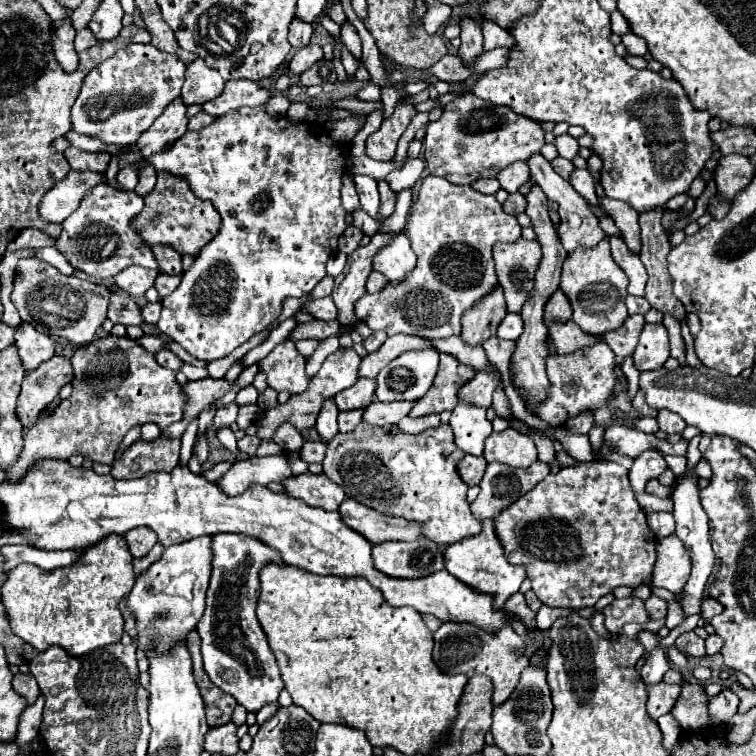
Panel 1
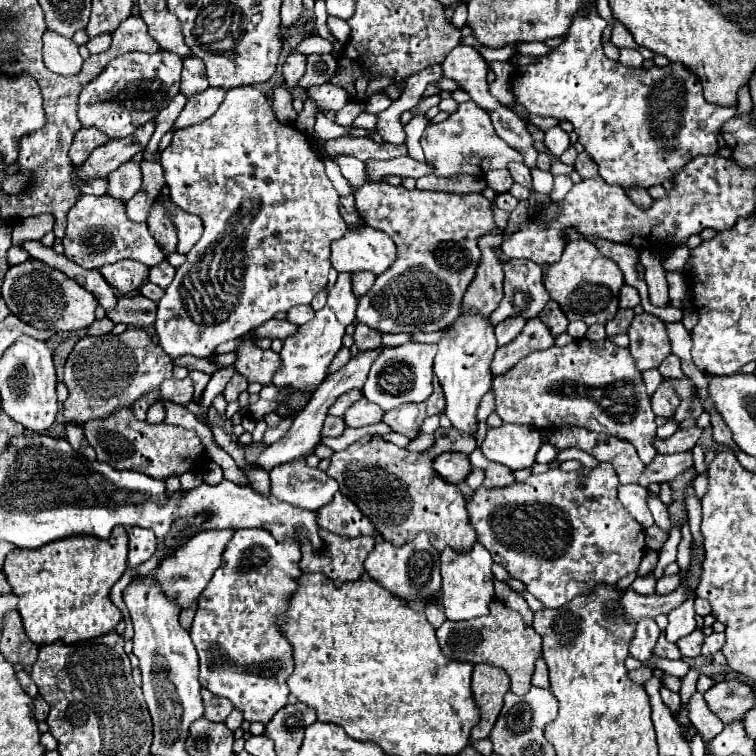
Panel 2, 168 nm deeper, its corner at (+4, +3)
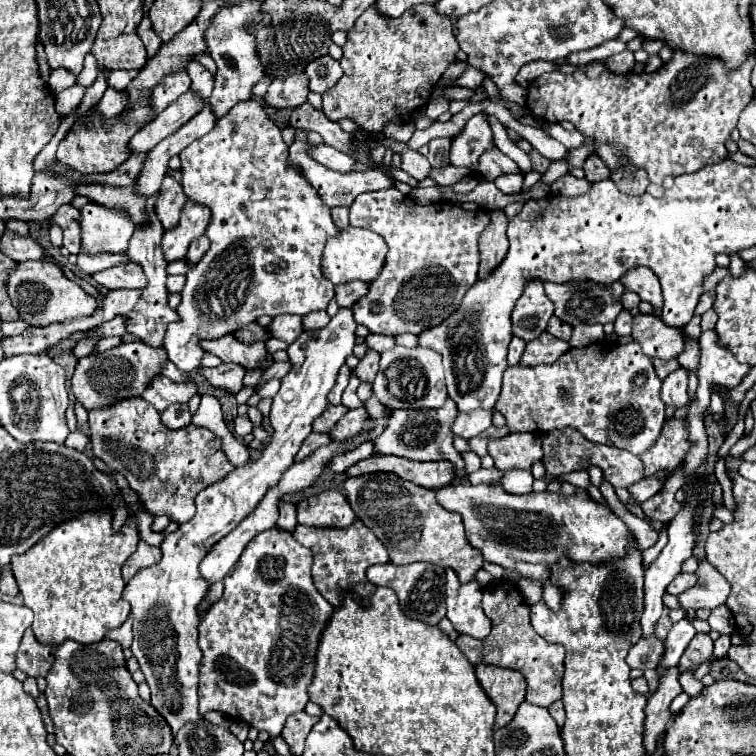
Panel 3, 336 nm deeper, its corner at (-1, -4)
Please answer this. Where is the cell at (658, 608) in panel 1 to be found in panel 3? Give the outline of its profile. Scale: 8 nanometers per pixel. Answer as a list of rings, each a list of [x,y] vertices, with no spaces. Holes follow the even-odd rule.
[[[679,573],[667,587],[667,593],[671,595],[681,595],[683,591],[691,589],[697,583],[697,575],[695,573]]]

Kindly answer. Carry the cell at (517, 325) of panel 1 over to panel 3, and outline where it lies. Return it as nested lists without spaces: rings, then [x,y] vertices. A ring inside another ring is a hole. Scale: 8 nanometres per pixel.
[[[513,337],[511,345],[509,345],[509,365],[511,365],[511,367],[513,367],[513,365],[519,365],[519,359],[521,359],[521,355],[523,355],[523,351],[525,351],[523,339]]]

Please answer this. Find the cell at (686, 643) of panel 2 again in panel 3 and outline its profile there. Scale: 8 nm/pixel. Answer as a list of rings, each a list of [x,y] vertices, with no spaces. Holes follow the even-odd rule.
[[[697,633],[693,637],[693,641],[689,643],[689,647],[685,649],[685,653],[681,657],[681,663],[679,663],[679,669],[681,671],[685,671],[685,669],[697,669],[711,655],[713,655],[713,639],[709,635]]]

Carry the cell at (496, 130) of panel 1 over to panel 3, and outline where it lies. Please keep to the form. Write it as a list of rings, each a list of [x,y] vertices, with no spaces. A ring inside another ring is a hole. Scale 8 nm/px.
[[[479,113],[471,117],[457,137],[451,141],[451,165],[469,167],[477,173],[479,157],[493,147],[493,131],[487,123],[487,115]]]

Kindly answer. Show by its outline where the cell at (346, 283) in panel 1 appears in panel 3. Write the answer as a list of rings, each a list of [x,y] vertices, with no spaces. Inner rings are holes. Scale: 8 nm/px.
[[[339,309],[339,313],[329,321],[327,327],[317,329],[317,331],[303,331],[299,335],[299,339],[295,343],[289,345],[287,353],[289,353],[289,361],[293,363],[293,369],[281,379],[281,389],[279,393],[273,397],[273,405],[271,405],[271,427],[273,427],[273,437],[271,441],[265,445],[265,449],[261,451],[261,455],[257,459],[251,459],[245,467],[235,467],[225,479],[209,485],[205,491],[201,491],[195,499],[197,505],[197,513],[195,517],[181,525],[175,533],[167,535],[161,551],[163,551],[163,559],[153,565],[147,567],[143,571],[139,571],[127,585],[123,591],[123,597],[131,603],[131,613],[133,613],[133,657],[139,661],[141,671],[147,677],[147,683],[151,687],[151,705],[165,717],[165,721],[171,725],[173,733],[179,731],[187,721],[199,721],[201,715],[197,711],[197,677],[199,677],[199,659],[201,659],[201,651],[197,647],[197,627],[201,623],[203,613],[199,611],[201,603],[205,601],[207,593],[209,593],[209,583],[205,583],[205,579],[201,579],[199,573],[199,563],[201,559],[209,553],[209,549],[223,539],[229,531],[233,531],[247,515],[249,511],[253,511],[253,507],[257,505],[257,501],[263,499],[267,487],[275,485],[281,477],[281,473],[293,463],[293,457],[297,455],[301,443],[305,441],[305,437],[311,433],[311,423],[327,409],[327,393],[333,389],[335,385],[335,377],[339,367],[345,363],[345,359],[353,353],[353,345],[355,345],[355,319],[351,309]]]

